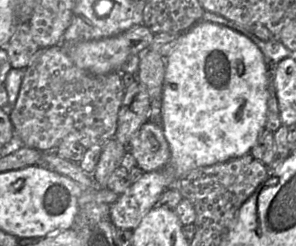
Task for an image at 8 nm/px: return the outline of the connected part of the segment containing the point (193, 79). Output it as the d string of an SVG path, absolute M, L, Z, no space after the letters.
M199 21L193 27L186 32L179 35L179 39L175 48L171 51L168 57L165 59L165 74L162 89L162 122L161 126L163 134L168 142L170 149L170 159L168 164L160 170L145 172L142 177L135 183L133 183L125 192L123 192L119 198L110 205L110 217L112 223L117 229L129 229L134 230L138 227L145 215L156 206L162 193L168 188L177 188L177 183L182 178L186 177L192 170L211 166L216 163L227 162L229 160L239 158L248 154L251 148L256 143L259 133L265 128L266 114L268 108L269 92L268 86L270 81L271 65L264 57L261 50L254 44L247 36L235 31L225 25Z

